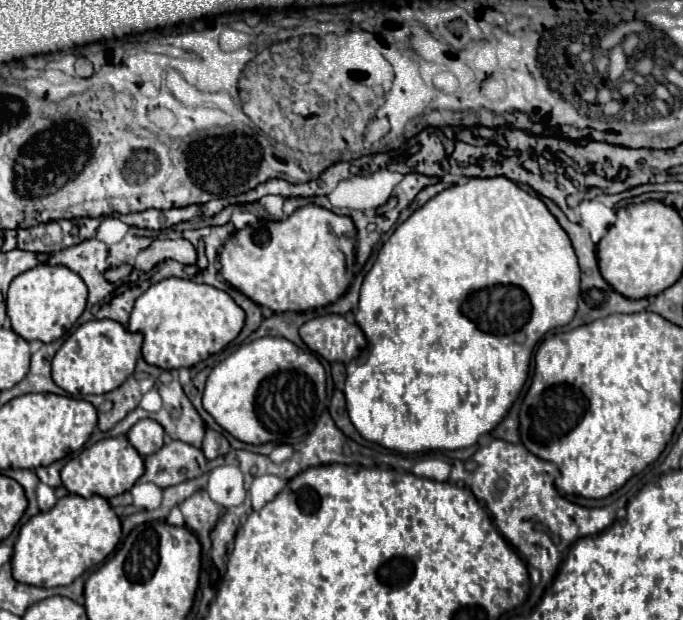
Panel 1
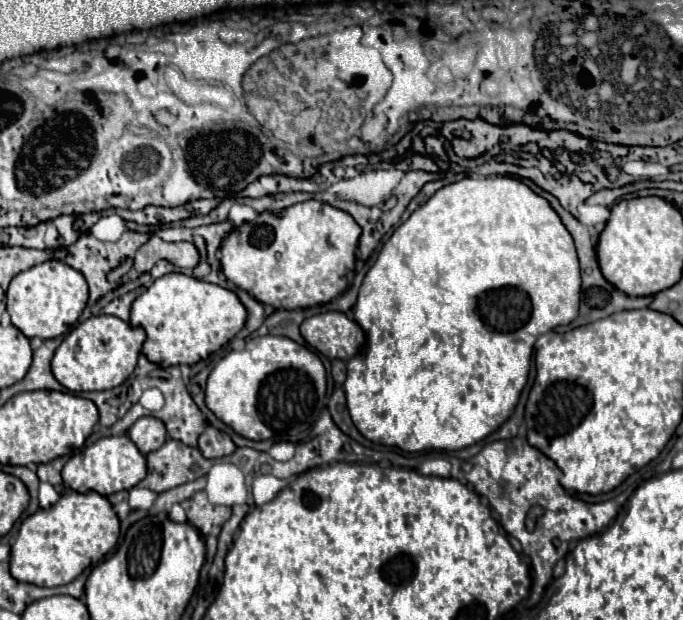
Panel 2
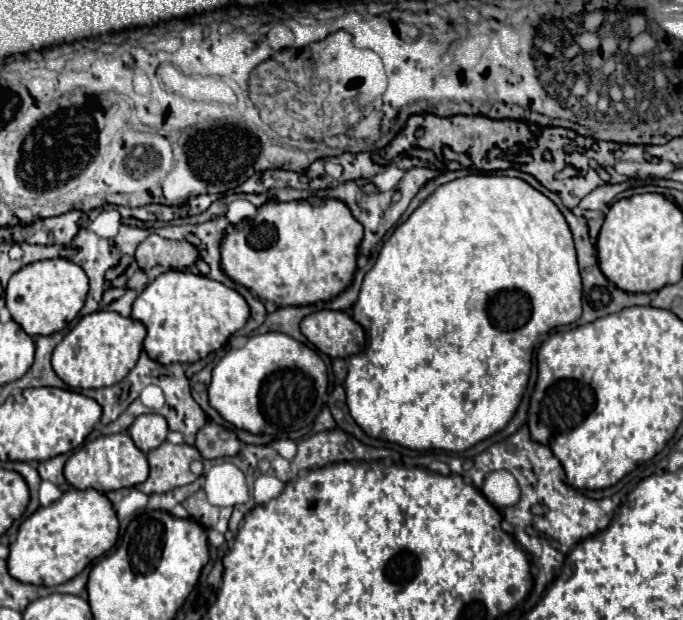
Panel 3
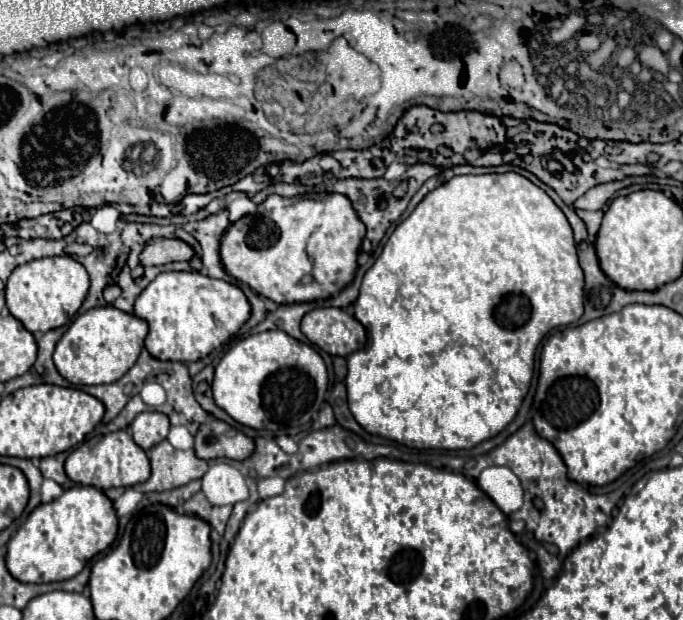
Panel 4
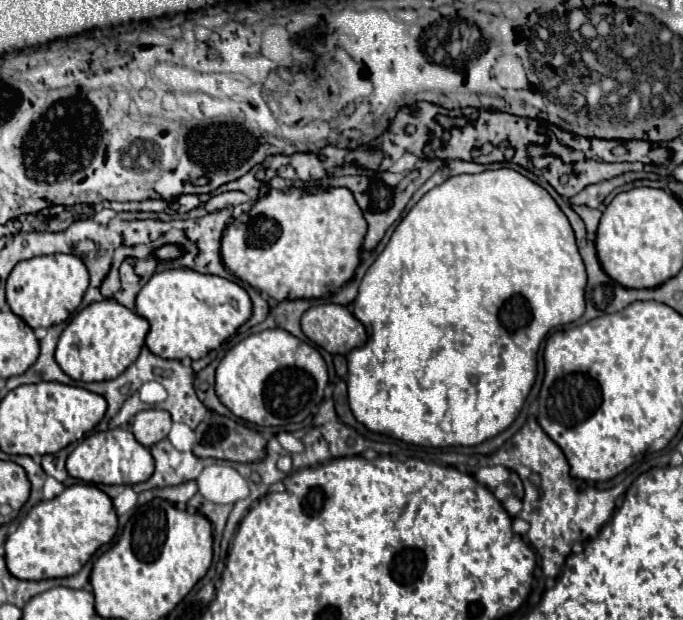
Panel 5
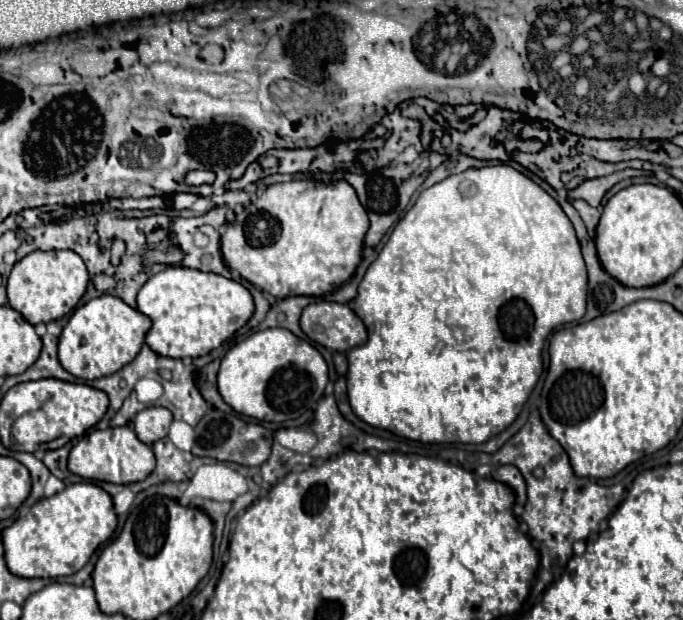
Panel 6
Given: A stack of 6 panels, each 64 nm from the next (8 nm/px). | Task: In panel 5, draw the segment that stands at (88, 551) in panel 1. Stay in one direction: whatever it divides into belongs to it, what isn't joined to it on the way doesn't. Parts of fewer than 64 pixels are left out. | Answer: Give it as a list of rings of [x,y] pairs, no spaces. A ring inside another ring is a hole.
[[[94,484],[68,486],[60,496],[38,502],[6,540],[6,564],[20,580],[66,578],[82,570],[98,548],[112,542],[118,516],[112,500]]]

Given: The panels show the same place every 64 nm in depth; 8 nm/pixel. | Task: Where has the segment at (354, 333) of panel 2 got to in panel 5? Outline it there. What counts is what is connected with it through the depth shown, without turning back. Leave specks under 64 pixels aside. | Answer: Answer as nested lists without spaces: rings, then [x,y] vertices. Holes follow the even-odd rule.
[[[320,304],[308,308],[302,316],[302,332],[330,354],[348,354],[366,344],[366,328],[348,308],[338,304]]]

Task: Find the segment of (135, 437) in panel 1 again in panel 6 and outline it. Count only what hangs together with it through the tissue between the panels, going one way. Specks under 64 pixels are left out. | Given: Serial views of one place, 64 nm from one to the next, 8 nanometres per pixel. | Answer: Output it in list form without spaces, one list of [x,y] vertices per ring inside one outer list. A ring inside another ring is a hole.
[[[152,406],[138,412],[134,418],[134,432],[148,446],[164,438],[170,426],[172,426],[172,412],[168,412],[166,408]]]

